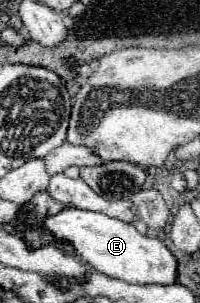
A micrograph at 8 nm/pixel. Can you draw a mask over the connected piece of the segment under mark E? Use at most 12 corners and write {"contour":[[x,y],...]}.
{"contour":[[64,208],[44,226],[94,270],[174,284],[160,238],[102,212]]}

